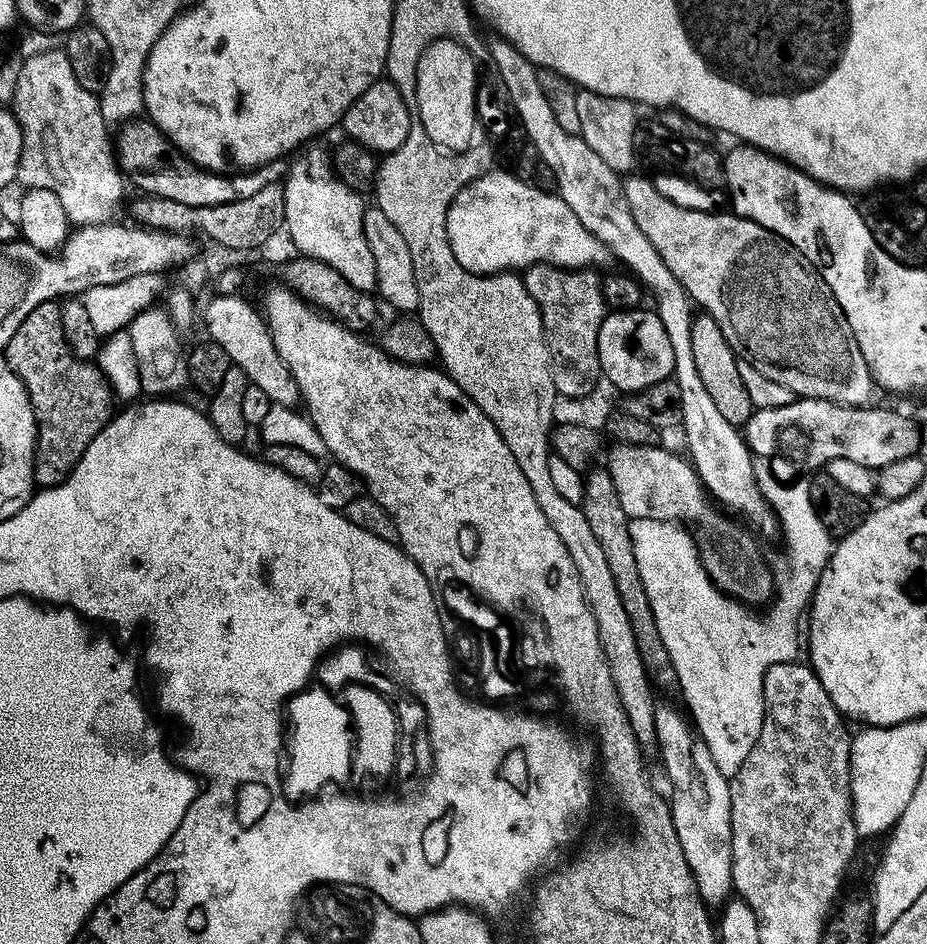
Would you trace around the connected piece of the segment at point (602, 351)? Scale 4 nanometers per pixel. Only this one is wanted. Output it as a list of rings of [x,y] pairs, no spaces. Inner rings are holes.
[[[637,310],[635,312],[612,312],[605,315],[602,326],[598,330],[598,358],[603,376],[614,382],[620,394],[641,392],[658,382],[669,379],[675,373],[674,346],[670,346],[670,338],[666,334],[666,326],[662,326],[659,315],[655,311]]]

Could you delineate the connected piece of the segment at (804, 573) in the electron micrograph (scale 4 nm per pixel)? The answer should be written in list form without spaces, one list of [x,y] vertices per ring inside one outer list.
[[[763,466],[757,467],[756,481],[760,483],[760,492],[768,500],[768,504],[775,512],[779,527],[784,532],[784,540],[788,543],[788,577],[784,581],[779,581],[778,587],[774,592],[774,599],[767,605],[765,616],[759,616],[759,611],[753,610],[749,605],[731,597],[724,595],[712,579],[706,574],[704,563],[700,561],[700,549],[696,547],[693,533],[687,527],[681,526],[676,522],[667,520],[638,520],[633,519],[629,523],[629,532],[632,535],[634,558],[638,558],[638,574],[642,574],[642,586],[646,586],[646,594],[648,601],[652,607],[654,614],[654,622],[658,626],[658,634],[662,638],[662,642],[666,646],[666,654],[670,654],[670,662],[674,662],[674,670],[676,671],[676,682],[679,691],[684,691],[684,700],[688,703],[687,711],[690,713],[691,723],[694,725],[701,740],[706,742],[706,746],[710,746],[710,754],[714,758],[714,762],[718,766],[718,770],[722,770],[722,774],[731,778],[735,772],[742,766],[744,754],[746,751],[746,739],[744,740],[744,724],[755,725],[758,720],[758,710],[764,706],[764,672],[775,664],[787,664],[790,658],[796,658],[802,652],[802,617],[805,615],[806,609],[809,607],[812,599],[812,591],[816,588],[816,583],[820,581],[822,570],[827,566],[828,560],[832,556],[834,547],[834,537],[826,530],[826,526],[822,526],[822,522],[818,518],[818,514],[814,510],[814,506],[810,502],[810,486],[808,480],[796,480],[791,484],[788,480],[779,480],[774,473]]]

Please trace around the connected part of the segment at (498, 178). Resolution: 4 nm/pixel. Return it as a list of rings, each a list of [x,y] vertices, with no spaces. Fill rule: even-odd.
[[[489,170],[469,181],[456,193],[446,214],[446,234],[454,258],[458,258],[464,269],[475,272],[477,276],[493,276],[495,272],[523,270],[532,264],[545,262],[555,264],[558,268],[584,270],[592,265],[604,264],[608,258],[610,260],[609,248],[594,234],[590,234],[582,222],[578,222],[578,214],[566,206],[559,194],[543,192],[535,186],[535,183],[520,181],[511,171]]]

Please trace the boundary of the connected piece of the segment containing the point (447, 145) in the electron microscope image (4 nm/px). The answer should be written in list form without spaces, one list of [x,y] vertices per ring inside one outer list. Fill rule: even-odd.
[[[454,38],[436,39],[422,53],[417,64],[416,116],[437,147],[448,152],[463,152],[471,147],[474,130],[478,128],[477,85],[476,62],[472,60],[470,52]]]

